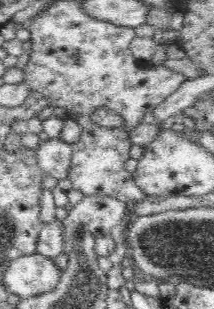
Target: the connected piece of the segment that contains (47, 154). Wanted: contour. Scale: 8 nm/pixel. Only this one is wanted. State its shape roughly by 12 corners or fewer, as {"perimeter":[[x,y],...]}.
{"perimeter":[[61,137],[41,141],[34,150],[45,175],[65,179],[72,144]]}

